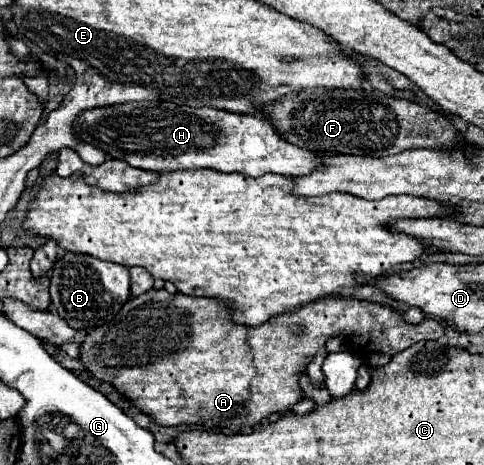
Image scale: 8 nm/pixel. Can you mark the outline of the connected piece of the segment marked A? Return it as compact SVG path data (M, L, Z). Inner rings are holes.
M149 290L149 292L145 292L137 298L129 298L125 302L125 306L121 308L121 312L118 312L108 324L101 326L101 328L95 328L93 332L87 334L85 342L81 342L79 362L95 380L111 384L137 410L145 412L153 422L157 422L161 426L199 424L199 426L205 426L209 430L213 430L213 428L217 428L217 430L239 430L239 426L261 424L263 418L269 418L271 414L279 414L283 410L289 410L293 404L299 402L299 398L303 398L303 390L299 388L299 376L305 372L305 368L311 362L311 358L315 356L315 352L325 346L329 336L349 336L351 348L355 352L363 352L363 348L365 348L365 354L367 354L367 350L371 348L371 352L395 354L395 352L401 352L405 348L409 348L411 344L415 344L419 340L427 340L427 338L433 338L433 341L439 340L443 336L443 326L433 318L423 318L419 324L407 324L407 322L401 320L401 312L395 312L389 306L363 302L363 300L355 300L355 298L339 298L339 296L319 298L313 304L309 302L309 306L301 306L301 310L293 310L293 314L277 314L277 316L269 318L269 322L265 322L263 326L241 326L241 324L233 324L229 320L229 310L221 302L215 302L213 298L193 298L193 296L183 296L183 294L173 294L171 296L167 290Z

